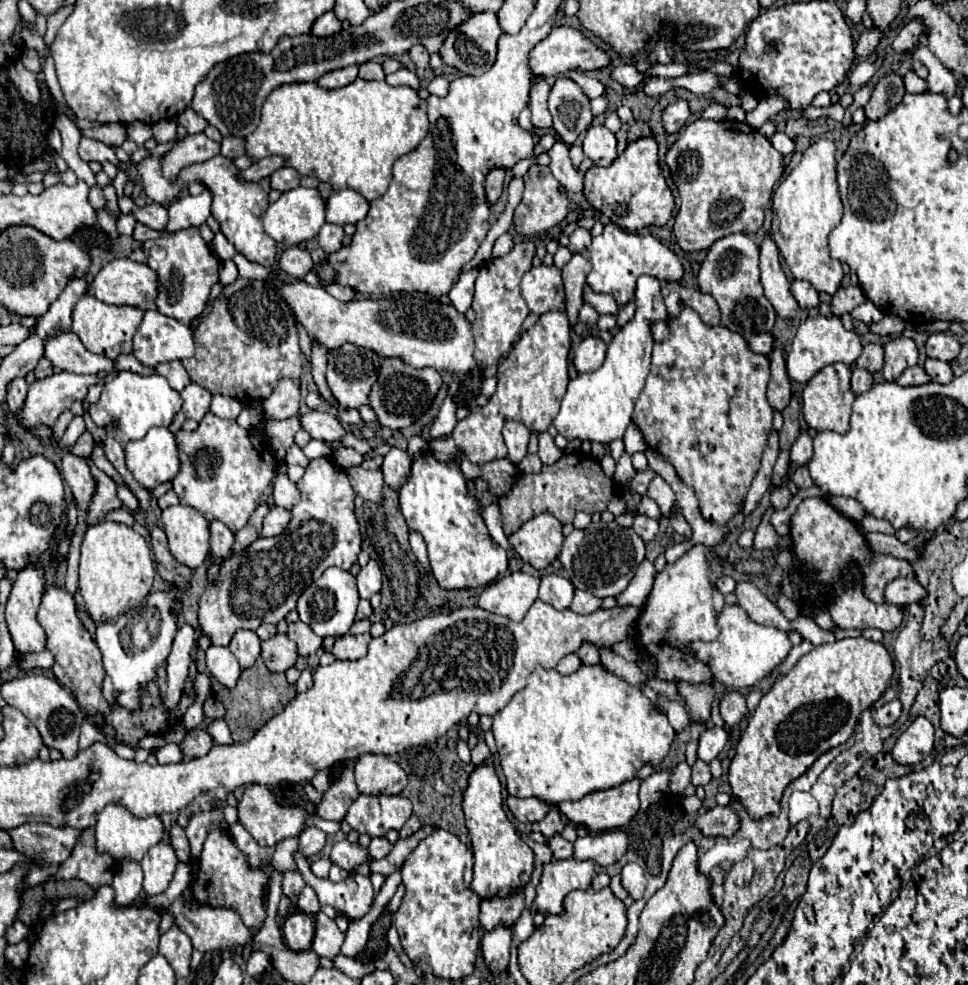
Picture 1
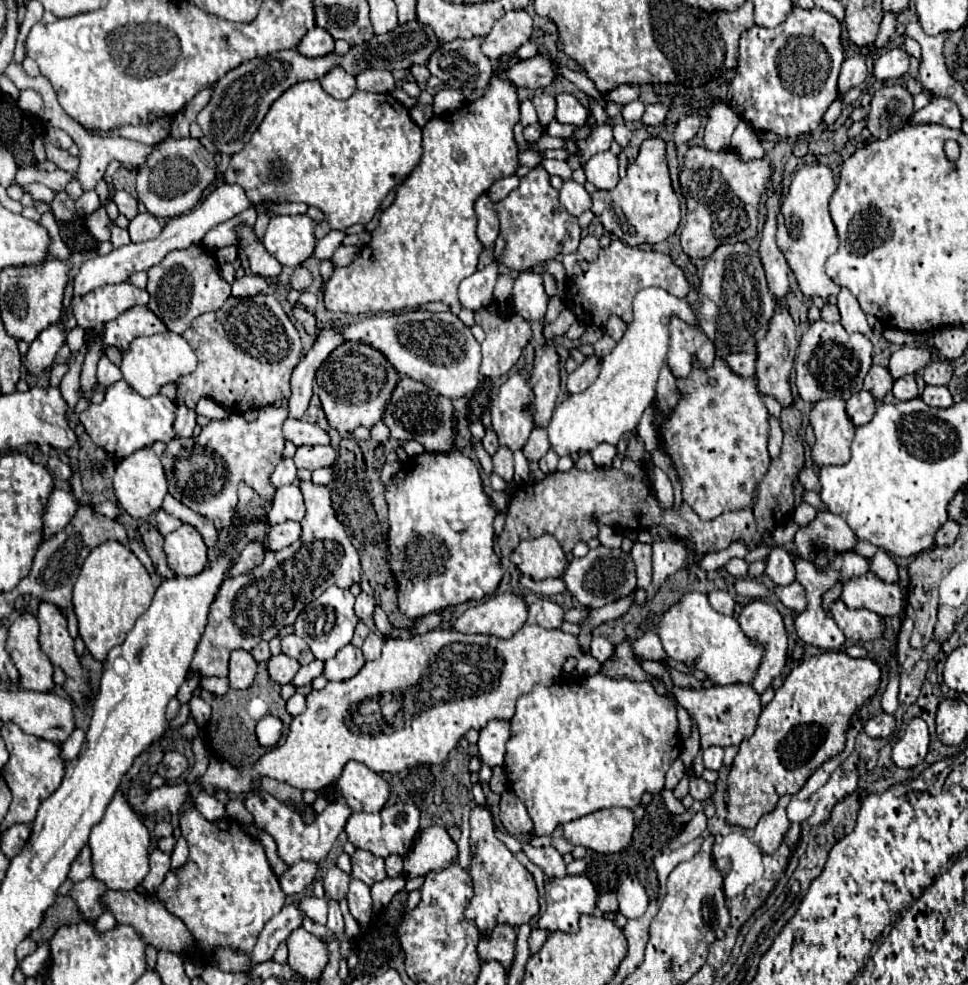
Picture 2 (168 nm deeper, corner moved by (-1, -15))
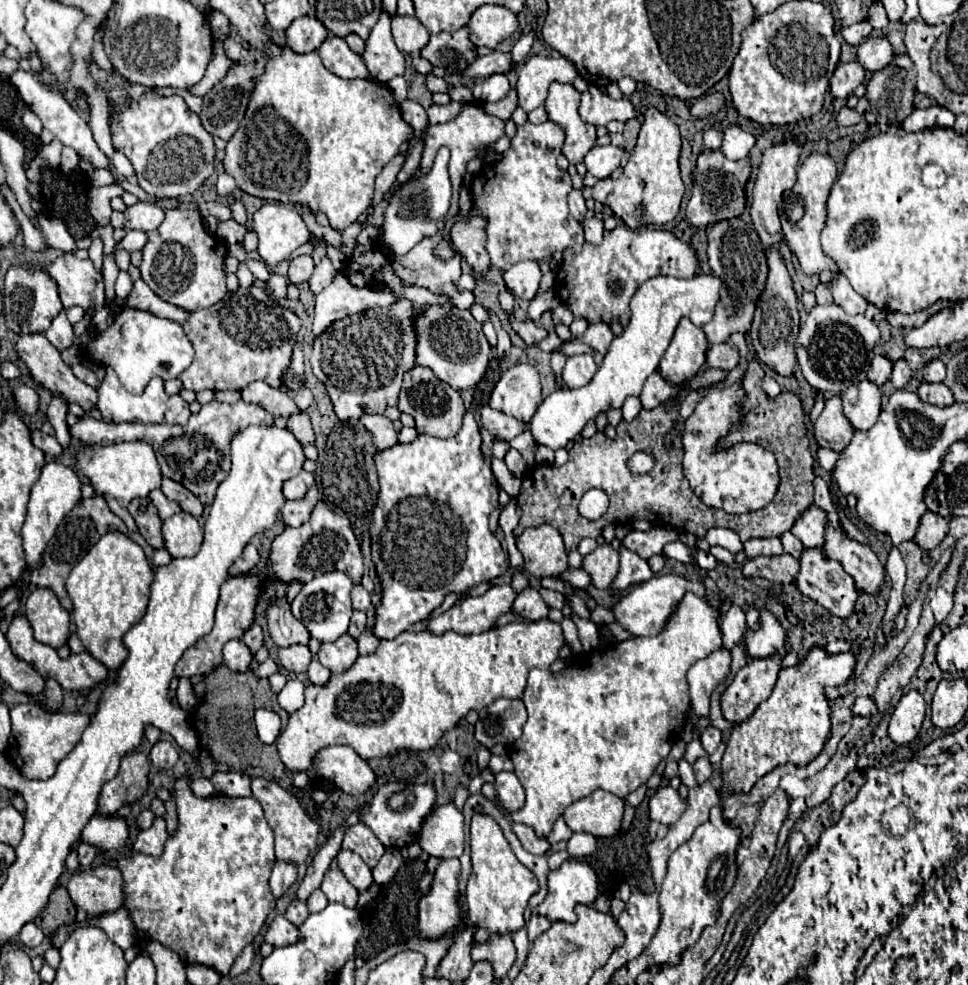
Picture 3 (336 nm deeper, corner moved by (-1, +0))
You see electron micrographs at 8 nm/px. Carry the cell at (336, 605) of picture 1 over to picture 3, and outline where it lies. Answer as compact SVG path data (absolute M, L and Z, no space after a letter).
M327 572L323 576L315 576L309 584L301 588L301 592L295 596L291 610L293 616L305 624L309 634L323 642L335 642L339 636L343 636L349 628L349 618L351 618L351 598L349 592L353 588L351 578L345 572Z

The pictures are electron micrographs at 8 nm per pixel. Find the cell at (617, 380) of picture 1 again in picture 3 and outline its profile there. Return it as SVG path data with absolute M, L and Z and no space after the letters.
M713 274L693 276L689 280L673 276L655 276L645 280L635 296L631 298L631 320L619 336L613 338L601 366L597 368L593 380L581 388L569 390L559 388L549 394L531 418L531 434L537 444L549 446L553 450L567 446L589 420L611 408L621 408L629 396L641 396L645 380L659 368L671 336L683 316L687 316L695 326L703 326L713 318L713 308L719 298L721 280Z

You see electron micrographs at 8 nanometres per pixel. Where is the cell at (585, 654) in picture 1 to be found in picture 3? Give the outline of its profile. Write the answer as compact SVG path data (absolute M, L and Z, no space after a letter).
M619 546L619 554L621 554L621 570L613 580L613 584L609 586L611 594L619 594L635 584L647 582L653 576L653 572L649 570L649 564L643 558L635 556L635 552L627 550L625 546Z

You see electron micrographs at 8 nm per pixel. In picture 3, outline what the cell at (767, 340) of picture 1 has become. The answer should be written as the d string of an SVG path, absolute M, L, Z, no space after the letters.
M727 342L723 344L711 344L707 350L707 366L709 368L723 368L733 370L739 364L739 350Z

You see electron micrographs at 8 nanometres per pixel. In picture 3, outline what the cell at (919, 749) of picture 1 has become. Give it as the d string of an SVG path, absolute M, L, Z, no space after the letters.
M915 690L907 692L899 700L895 712L891 714L889 738L899 746L911 744L919 734L923 718L925 718L925 700L923 700L923 696Z

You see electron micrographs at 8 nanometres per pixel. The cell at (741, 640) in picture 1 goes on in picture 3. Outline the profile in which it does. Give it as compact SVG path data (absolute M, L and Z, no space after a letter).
M677 574L653 576L651 580L633 586L629 590L629 594L623 596L615 604L613 612L615 612L617 624L621 624L625 630L629 630L635 636L657 636L665 628L667 620L673 616L673 612L677 610L677 606L681 604L681 600L687 592L693 592L699 598L705 598L705 586L701 582L691 582L691 580L677 576Z

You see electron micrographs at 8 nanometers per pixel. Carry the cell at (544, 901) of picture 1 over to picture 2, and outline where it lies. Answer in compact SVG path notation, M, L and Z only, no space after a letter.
M567 875L545 885L547 909L539 917L539 927L547 931L575 933L579 917L595 911L597 891L585 875Z

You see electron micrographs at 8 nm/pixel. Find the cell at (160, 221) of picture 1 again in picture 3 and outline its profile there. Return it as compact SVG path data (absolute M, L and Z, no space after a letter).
M137 202L137 204L129 206L123 214L127 218L129 230L143 230L143 232L155 230L165 218L163 208L155 202Z

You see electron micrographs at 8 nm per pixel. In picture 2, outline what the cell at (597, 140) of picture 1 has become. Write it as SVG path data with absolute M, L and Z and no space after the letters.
M603 151L593 155L585 163L585 175L587 181L593 183L597 189L611 191L619 183L619 173L617 173L617 157L611 151Z

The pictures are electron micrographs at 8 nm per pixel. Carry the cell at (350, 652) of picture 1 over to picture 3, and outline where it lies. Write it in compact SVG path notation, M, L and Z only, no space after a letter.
M343 634L337 642L321 644L321 650L319 650L319 662L325 668L329 668L333 674L339 674L351 668L357 656L359 656L357 642L349 634Z

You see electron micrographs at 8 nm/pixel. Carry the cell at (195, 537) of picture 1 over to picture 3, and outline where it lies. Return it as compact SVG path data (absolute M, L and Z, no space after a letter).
M179 512L163 522L163 538L165 548L173 558L185 558L199 552L203 544L203 530L191 514Z

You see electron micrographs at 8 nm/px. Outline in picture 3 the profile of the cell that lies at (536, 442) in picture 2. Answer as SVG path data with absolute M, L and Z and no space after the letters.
M489 406L481 408L481 422L493 436L499 436L501 440L511 440L517 434L529 430L527 422L515 420L511 416L505 416L503 412L497 412L497 410L489 408Z

